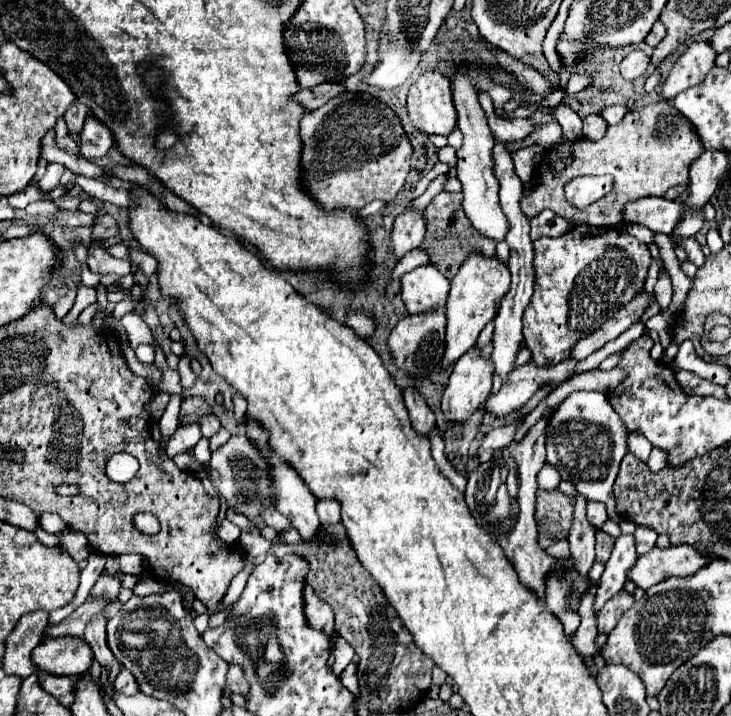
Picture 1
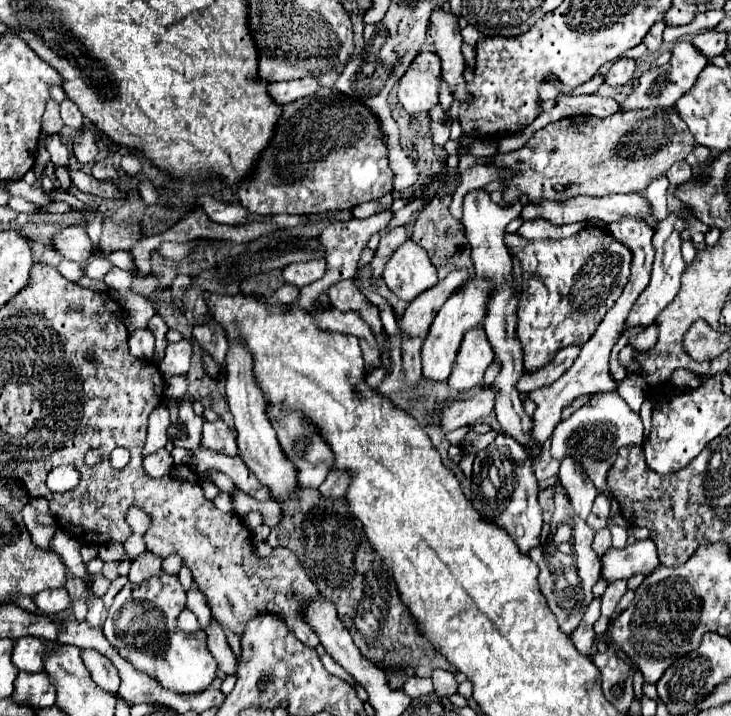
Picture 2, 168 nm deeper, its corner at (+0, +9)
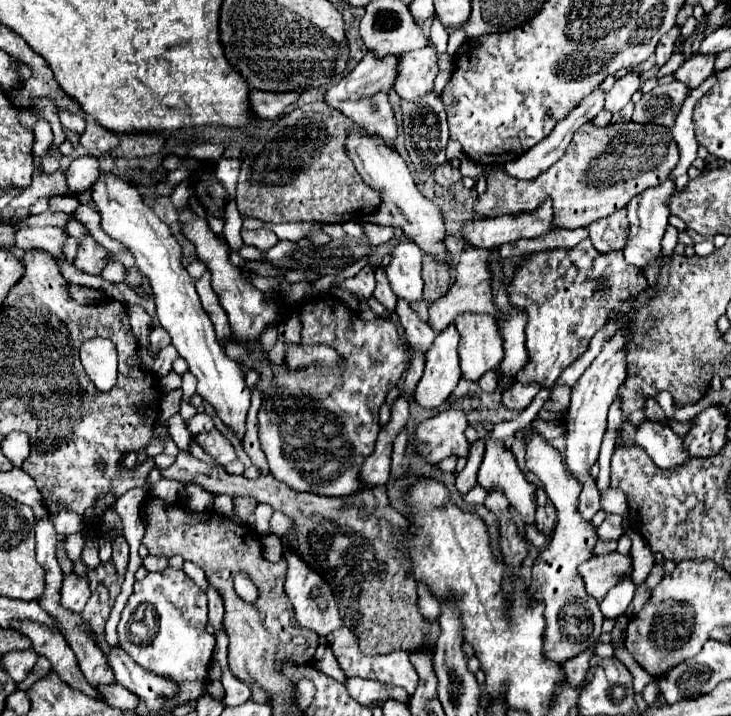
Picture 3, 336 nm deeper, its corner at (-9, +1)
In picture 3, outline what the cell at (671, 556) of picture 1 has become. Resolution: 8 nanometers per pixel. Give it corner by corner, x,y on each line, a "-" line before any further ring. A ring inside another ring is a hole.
611,552
605,556
591,556
579,566
579,576
585,582
585,592
595,600
603,600
613,584
633,572
631,556

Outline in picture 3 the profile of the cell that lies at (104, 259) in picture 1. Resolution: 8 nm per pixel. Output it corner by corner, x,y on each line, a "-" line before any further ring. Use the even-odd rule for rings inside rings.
45,226
45,228
19,228
15,232
15,248
23,248
23,250
31,250
31,248
39,248
49,252
51,256
61,256
65,242
65,232
61,228
55,226

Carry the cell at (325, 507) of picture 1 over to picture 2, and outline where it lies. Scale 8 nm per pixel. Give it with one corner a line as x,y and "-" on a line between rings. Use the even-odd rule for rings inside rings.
336,470
336,472
328,474
324,484
318,488
318,492
322,492
322,496
334,496
334,500
338,500
346,494
348,482
350,482
350,476
346,472

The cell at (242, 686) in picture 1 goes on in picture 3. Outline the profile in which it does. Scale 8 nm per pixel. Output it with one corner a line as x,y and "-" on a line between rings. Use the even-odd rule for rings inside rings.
209,586
207,588
207,606
209,606
209,624
215,626
215,630
223,628
223,600
219,596
219,592

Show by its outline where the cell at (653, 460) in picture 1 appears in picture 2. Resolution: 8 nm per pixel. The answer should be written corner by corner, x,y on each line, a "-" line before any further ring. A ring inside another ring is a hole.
646,400
646,402
642,404
642,412
640,412
640,417
644,425
645,437
643,444
645,444
648,440
648,435
650,434
652,426
652,400

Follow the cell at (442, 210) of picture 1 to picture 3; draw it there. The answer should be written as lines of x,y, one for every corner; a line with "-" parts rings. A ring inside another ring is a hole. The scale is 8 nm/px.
429,256
423,260
423,300
425,302
435,302
437,298
441,298
449,286
449,266
441,266
435,264

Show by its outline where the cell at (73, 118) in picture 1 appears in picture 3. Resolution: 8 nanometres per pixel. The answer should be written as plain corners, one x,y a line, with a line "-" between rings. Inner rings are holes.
59,112
59,120
63,124
63,128
71,130
71,132
77,132
81,134
85,130
85,120
79,116
79,114
71,114
71,112

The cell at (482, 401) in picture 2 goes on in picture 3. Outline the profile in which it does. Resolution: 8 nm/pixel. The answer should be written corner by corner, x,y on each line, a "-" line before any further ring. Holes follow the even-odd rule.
445,410
435,414
429,420
417,424
413,432
413,450
425,462
437,464
447,456
467,458
469,456
469,442
465,438
467,418
461,410

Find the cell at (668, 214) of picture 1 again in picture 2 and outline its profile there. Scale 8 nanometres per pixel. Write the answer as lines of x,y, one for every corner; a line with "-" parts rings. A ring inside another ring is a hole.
630,192
630,194
614,194
614,196
602,196
602,198
590,198
590,196
576,196
564,202
540,202
540,204
526,204
522,210
522,220
530,220
530,218
546,218
552,224
572,224
572,222
586,222
586,220
602,220
606,226
612,224
614,220
622,218
622,216
642,216
642,220
646,220
646,224
656,226
658,220
654,216
652,204
648,202
648,198
640,192

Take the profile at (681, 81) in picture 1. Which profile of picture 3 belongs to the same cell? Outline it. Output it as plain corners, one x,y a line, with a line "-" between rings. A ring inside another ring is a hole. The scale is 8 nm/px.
679,80
657,84
651,92
643,94
641,100
635,104
633,122
673,128
675,116
679,114
687,94
689,94
689,88

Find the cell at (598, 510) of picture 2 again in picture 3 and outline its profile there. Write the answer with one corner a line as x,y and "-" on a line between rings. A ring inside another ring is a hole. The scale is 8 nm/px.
607,514
603,524
595,528
599,540
619,540
625,532
623,532
623,518
617,514

